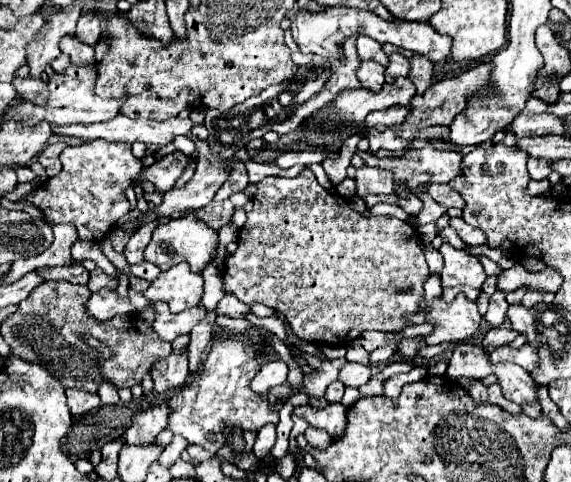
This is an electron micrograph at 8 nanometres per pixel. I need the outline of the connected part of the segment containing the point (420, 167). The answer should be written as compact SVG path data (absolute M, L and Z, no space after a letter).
M425 145L423 149L413 149L403 153L401 157L383 157L377 158L370 152L362 152L357 150L357 154L364 160L365 165L370 167L380 167L382 169L389 169L393 171L393 175L401 177L403 187L399 187L401 191L407 191L409 195L413 195L413 191L407 187L405 177L413 177L413 175L421 175L427 173L429 175L429 183L449 183L451 179L455 179L457 175L461 175L461 155L457 151L439 151L433 145Z

